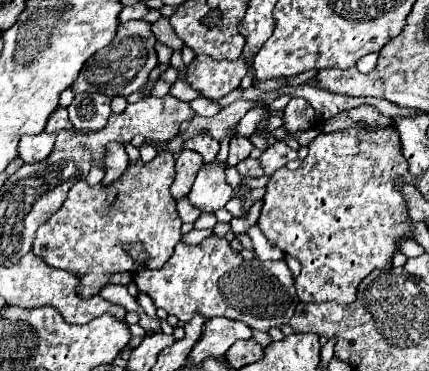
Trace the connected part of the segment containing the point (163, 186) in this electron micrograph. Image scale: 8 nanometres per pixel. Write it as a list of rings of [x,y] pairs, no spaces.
[[[158,152],[152,162],[130,162],[126,172],[108,186],[76,182],[62,208],[38,228],[32,252],[52,268],[64,268],[78,278],[80,298],[96,296],[116,272],[160,268],[180,242],[182,220],[170,194],[176,156]]]

